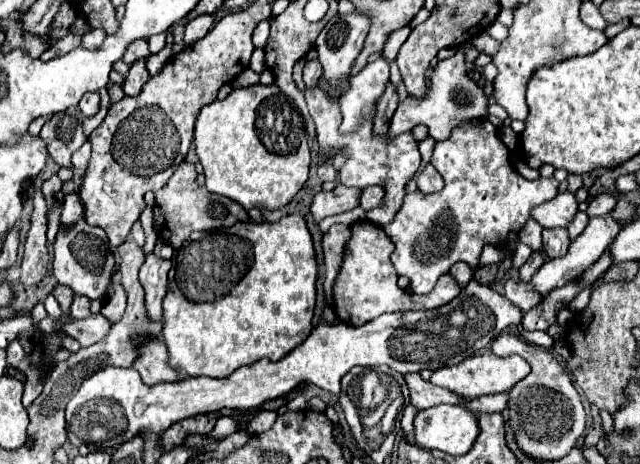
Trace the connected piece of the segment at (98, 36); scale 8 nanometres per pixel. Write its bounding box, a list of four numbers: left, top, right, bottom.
[81,30,103,50]

